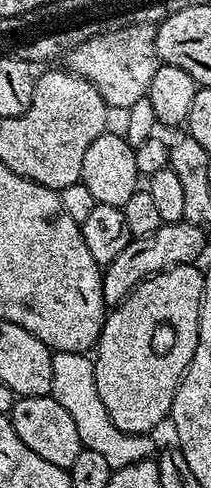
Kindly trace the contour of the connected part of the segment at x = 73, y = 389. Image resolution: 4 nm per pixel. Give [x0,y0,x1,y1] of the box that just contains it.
[50,351,155,468]

